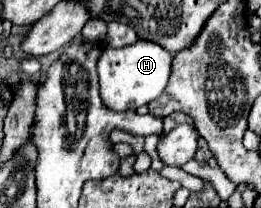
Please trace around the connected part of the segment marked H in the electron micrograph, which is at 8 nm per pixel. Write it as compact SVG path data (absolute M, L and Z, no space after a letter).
M141 38L123 48L105 48L97 62L101 98L105 106L109 106L111 110L123 112L129 108L139 108L159 98L159 94L167 88L167 82L171 76L171 62L173 62L173 56L163 46Z

